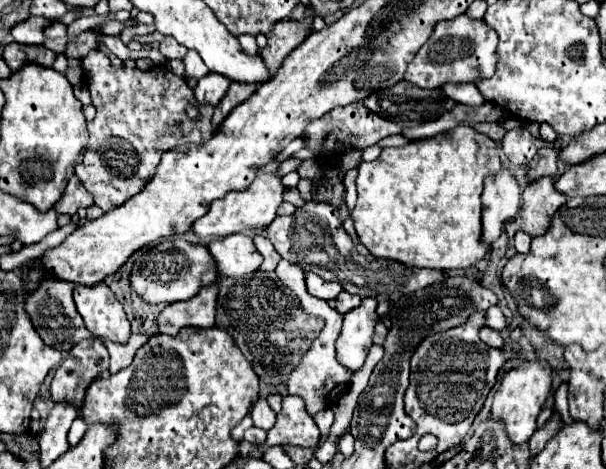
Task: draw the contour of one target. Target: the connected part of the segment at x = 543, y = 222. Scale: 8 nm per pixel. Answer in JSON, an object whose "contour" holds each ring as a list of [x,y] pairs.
{"contour":[[[542,177],[536,183],[530,183],[522,195],[522,207],[518,219],[506,225],[508,237],[524,231],[530,237],[544,235],[550,229],[552,215],[566,203],[566,195],[554,189],[552,177]]]}

